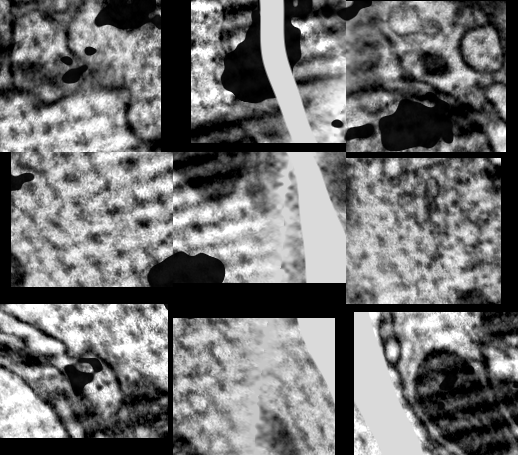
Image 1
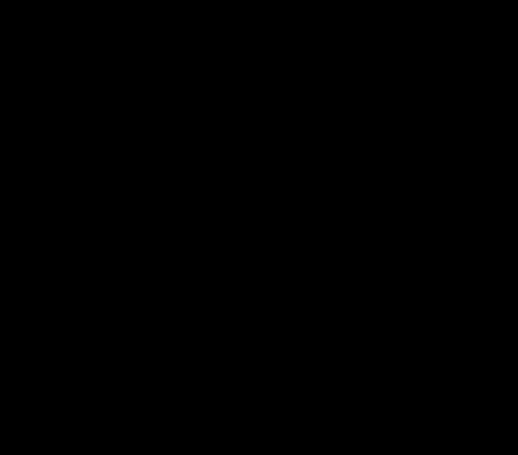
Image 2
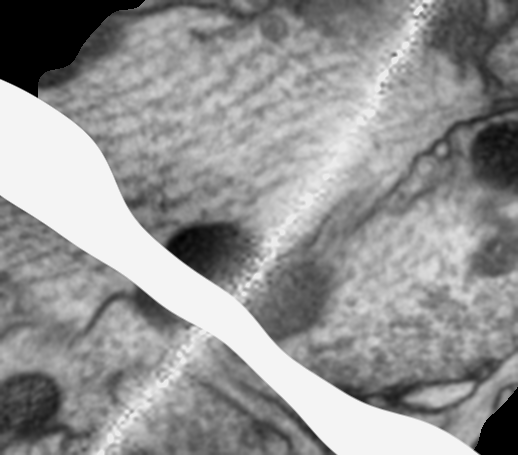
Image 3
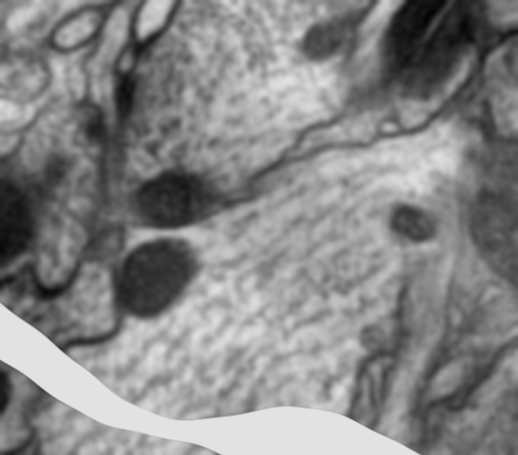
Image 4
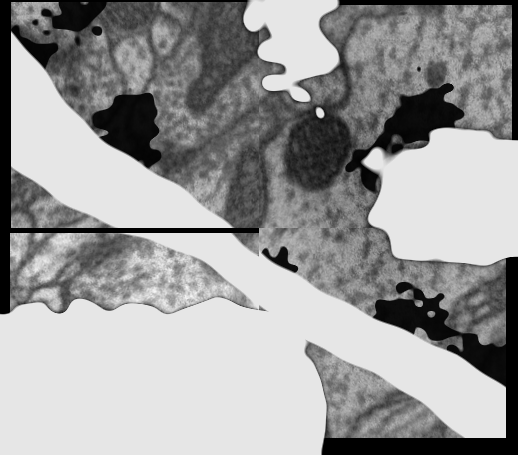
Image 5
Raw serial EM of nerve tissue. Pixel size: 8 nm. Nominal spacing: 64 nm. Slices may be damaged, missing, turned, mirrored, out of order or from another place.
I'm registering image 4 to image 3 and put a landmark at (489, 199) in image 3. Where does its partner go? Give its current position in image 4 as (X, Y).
(369, 63)

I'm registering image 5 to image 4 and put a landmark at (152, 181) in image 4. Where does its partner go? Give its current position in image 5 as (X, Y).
(228, 196)

